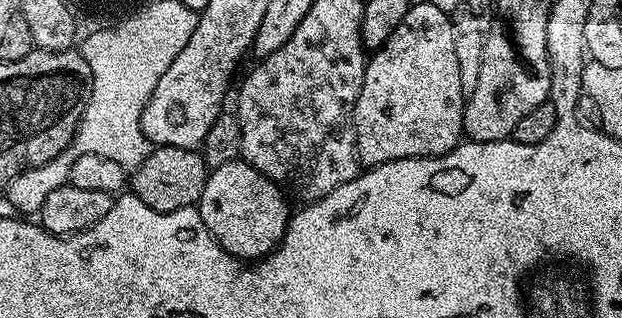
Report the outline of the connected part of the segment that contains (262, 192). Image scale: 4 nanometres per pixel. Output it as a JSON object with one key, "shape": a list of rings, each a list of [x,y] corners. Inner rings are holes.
{"shape":[[[236,159],[208,172],[205,191],[201,191],[201,199],[197,208],[205,227],[211,232],[216,243],[229,255],[251,263],[267,256],[285,235],[287,222],[290,221],[293,212],[292,206],[287,206],[286,195],[288,196],[264,173],[254,169],[247,161]]]}

